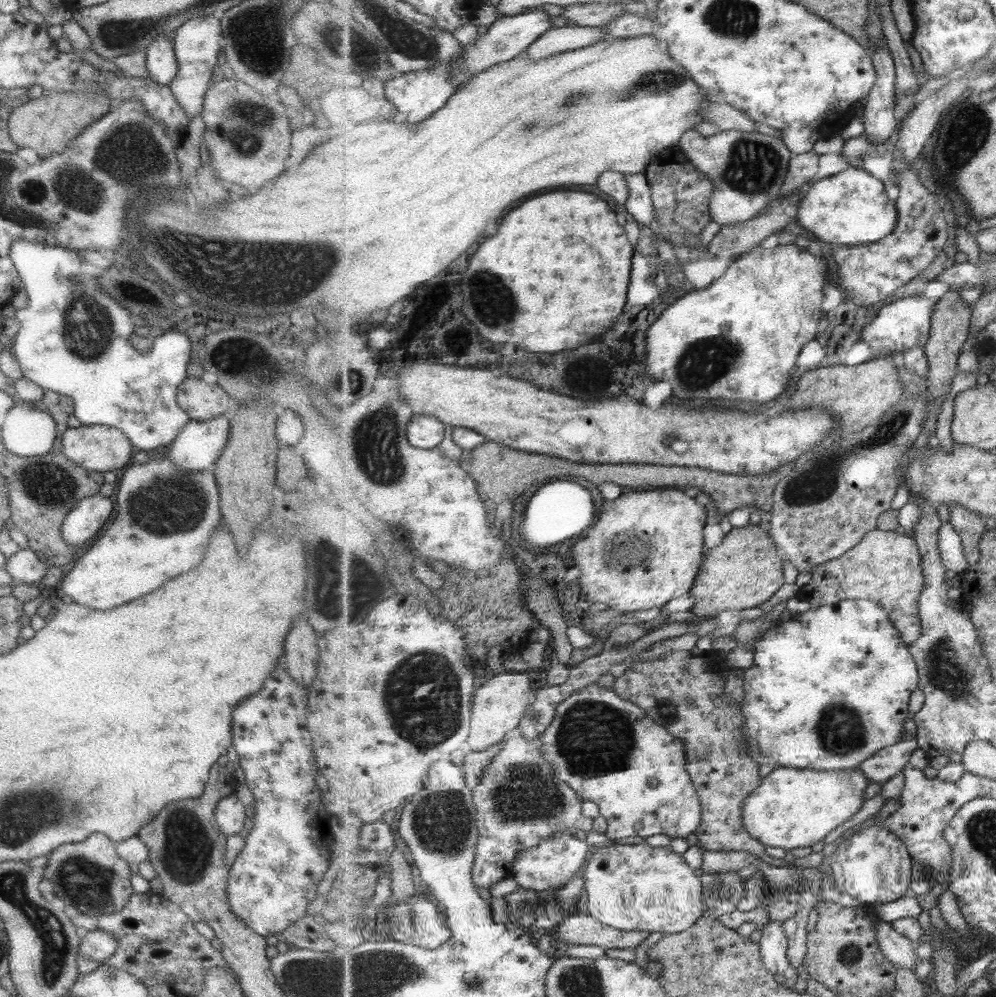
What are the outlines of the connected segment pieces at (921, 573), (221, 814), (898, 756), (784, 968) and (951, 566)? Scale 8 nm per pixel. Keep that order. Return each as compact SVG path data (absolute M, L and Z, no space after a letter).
M878 528L868 532L856 547L841 558L817 565L800 584L803 600L819 608L842 600L871 599L888 610L905 642L915 644L924 630L920 615L921 593L925 586L924 556L915 536Z
M234 792L220 798L215 807L214 818L219 830L225 835L234 835L243 828L246 806L237 798Z
M905 732L904 739L894 746L877 752L861 766L861 770L870 778L871 782L885 783L899 772L903 773L904 768L909 766L911 756L915 750L920 749L917 737Z
M777 919L769 920L764 925L759 943L761 954L764 956L765 968L774 975L781 974L787 980L795 981L798 970L791 967L788 959L790 940L784 922Z
M949 523L940 528L940 553L949 573L961 573L970 568L967 560L962 536Z

